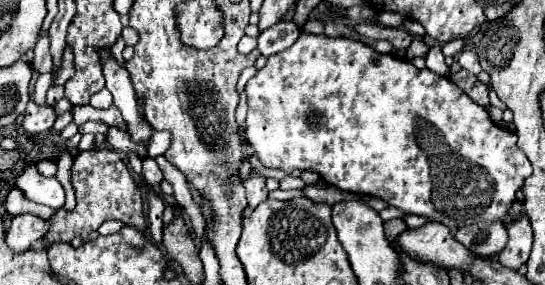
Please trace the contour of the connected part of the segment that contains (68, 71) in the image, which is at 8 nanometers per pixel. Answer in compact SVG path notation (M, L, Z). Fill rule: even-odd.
M66 47L64 49L64 61L62 61L62 67L60 67L60 73L58 73L58 77L56 77L56 85L64 85L70 77L72 77L72 73L74 73L76 69L74 69L74 51L70 49L70 47Z

